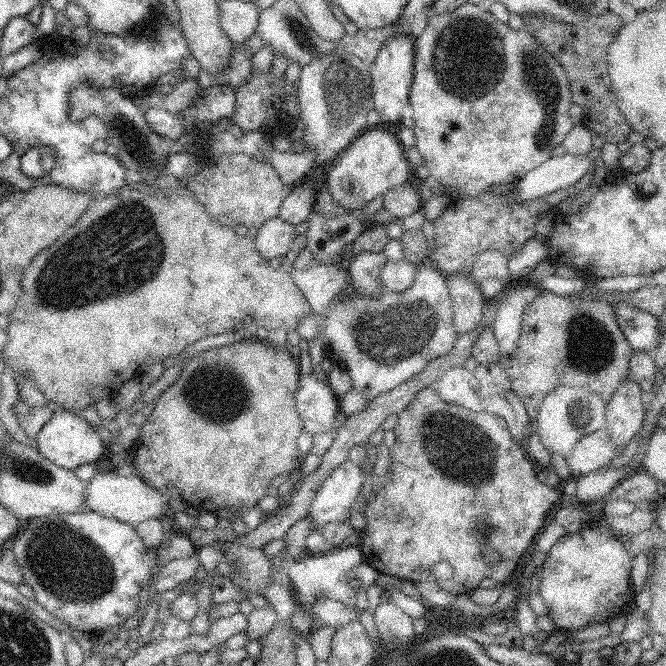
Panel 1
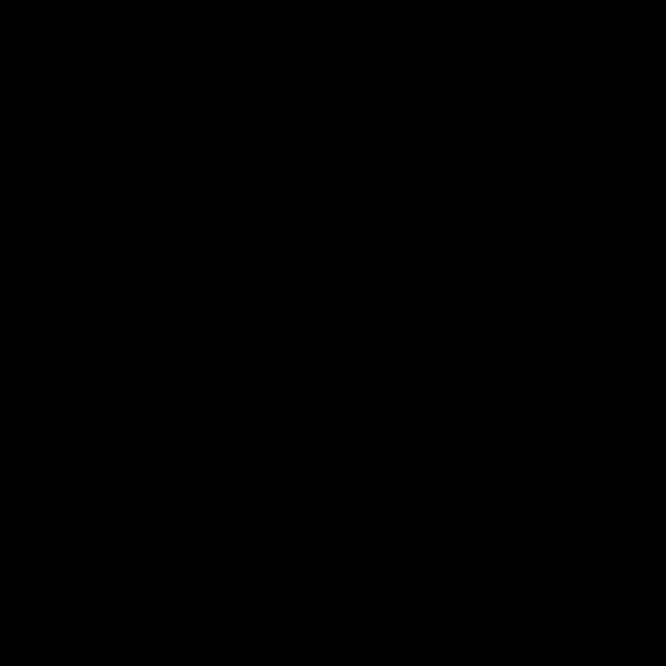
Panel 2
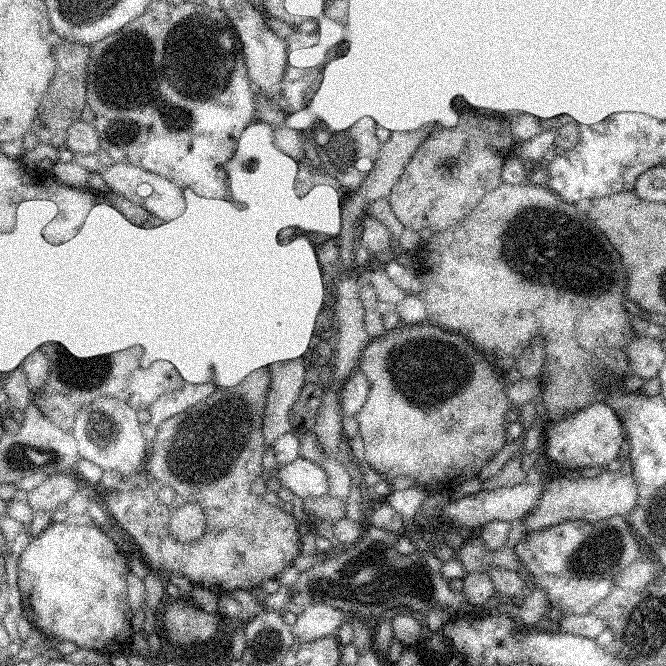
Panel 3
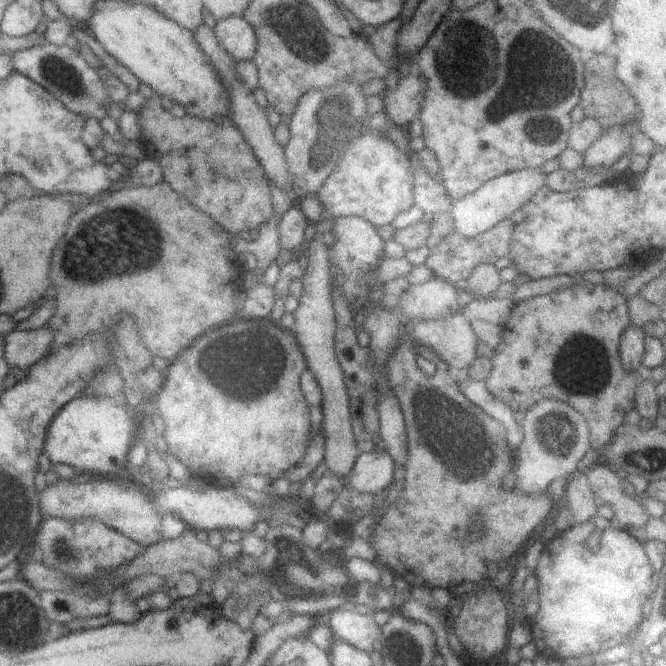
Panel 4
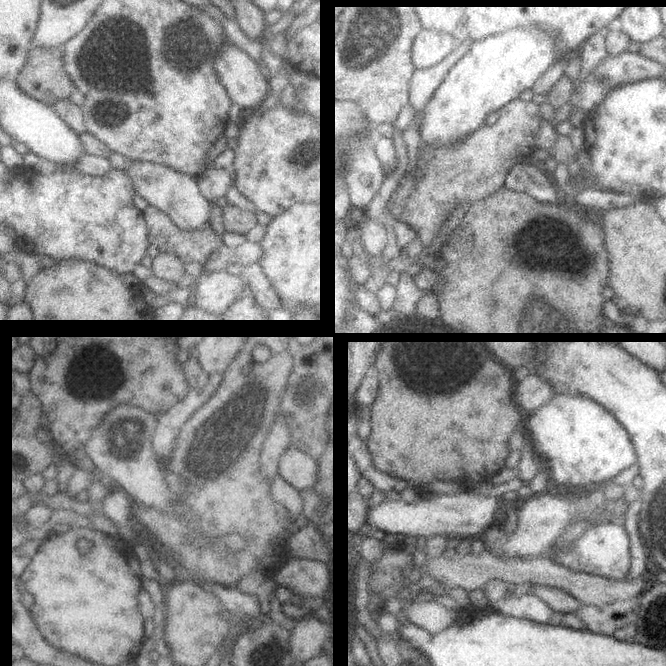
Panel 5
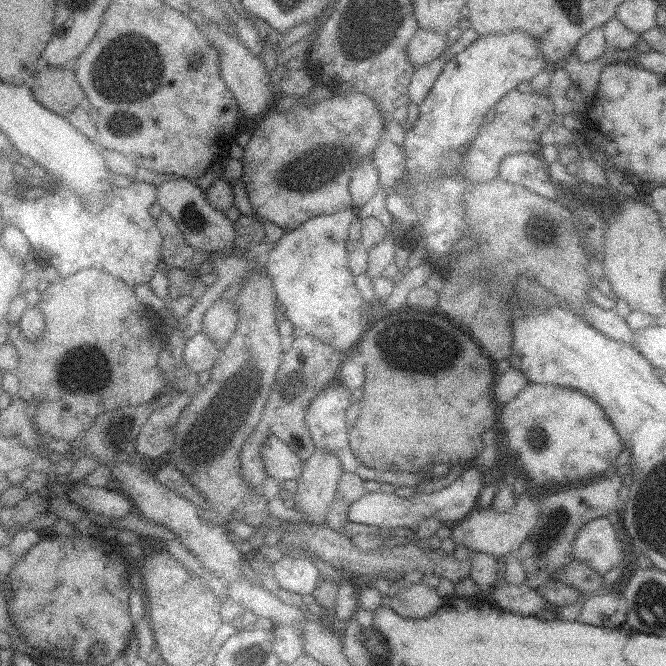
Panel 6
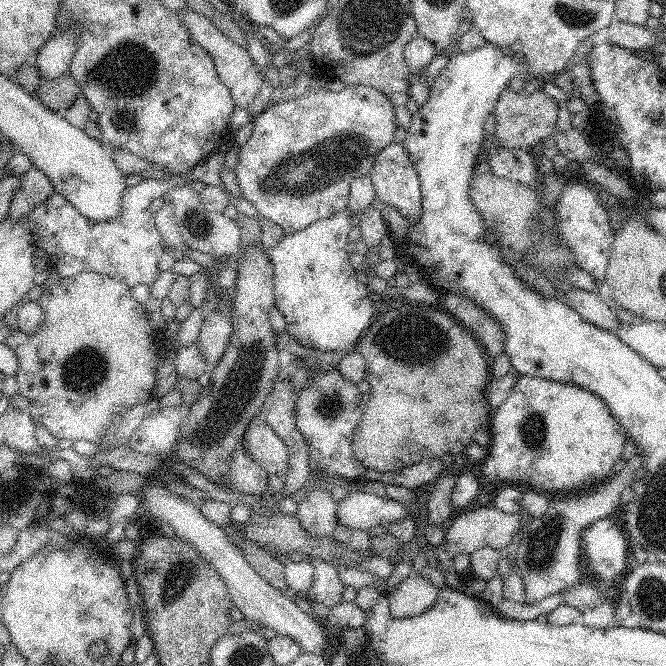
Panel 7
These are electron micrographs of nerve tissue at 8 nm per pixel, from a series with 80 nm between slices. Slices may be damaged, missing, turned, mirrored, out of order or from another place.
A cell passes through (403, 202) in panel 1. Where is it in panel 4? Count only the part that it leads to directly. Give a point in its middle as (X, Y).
(430, 197)

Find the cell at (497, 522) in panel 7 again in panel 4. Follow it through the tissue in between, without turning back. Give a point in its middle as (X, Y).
(126, 509)

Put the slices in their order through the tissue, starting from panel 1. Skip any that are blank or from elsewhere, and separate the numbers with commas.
1, 3, 4, 5, 6, 7

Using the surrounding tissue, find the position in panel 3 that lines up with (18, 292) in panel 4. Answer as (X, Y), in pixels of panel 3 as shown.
(647, 292)

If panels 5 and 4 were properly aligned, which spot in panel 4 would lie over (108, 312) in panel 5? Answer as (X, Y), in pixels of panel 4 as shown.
(544, 326)

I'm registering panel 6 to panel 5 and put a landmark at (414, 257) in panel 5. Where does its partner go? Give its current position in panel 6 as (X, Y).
(413, 250)

